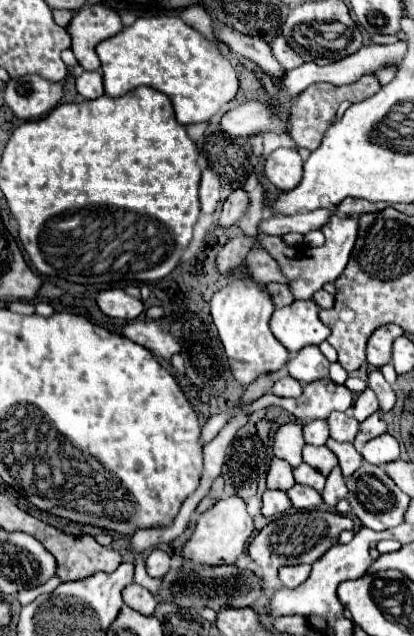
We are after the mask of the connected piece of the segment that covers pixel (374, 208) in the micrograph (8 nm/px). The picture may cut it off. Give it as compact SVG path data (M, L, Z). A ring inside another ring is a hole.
M346 198L342 200L342 204L338 204L338 212L350 216L350 214L364 214L364 212L378 212L384 210L388 204L370 204L368 200L354 200L354 198Z

